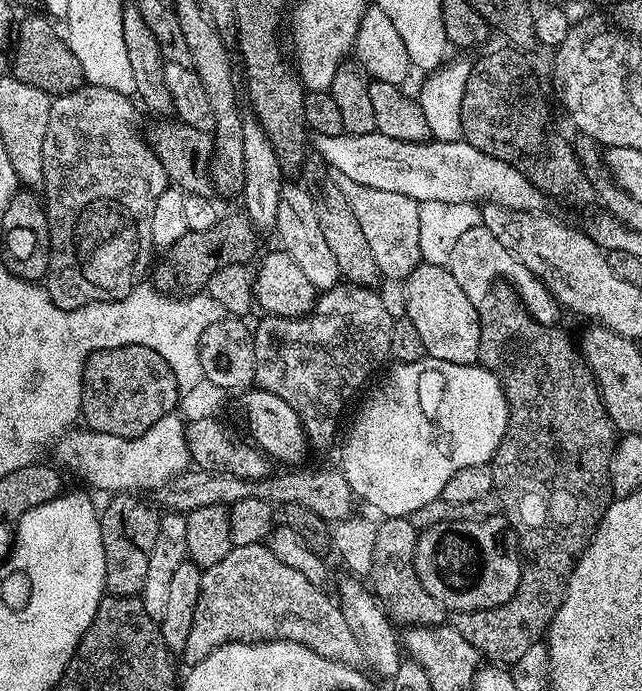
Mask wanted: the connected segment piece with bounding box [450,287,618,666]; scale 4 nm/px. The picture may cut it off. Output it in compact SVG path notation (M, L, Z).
M508 287L509 289L498 288L491 293L490 299L487 301L486 309L488 308L488 313L485 311L480 318L479 363L483 368L490 370L496 375L502 390L506 394L506 402L508 403L508 429L498 446L498 450L492 456L490 467L492 469L492 486L497 498L500 499L503 515L516 531L516 538L520 541L524 569L522 570L522 578L518 582L518 590L514 594L514 598L510 598L510 602L506 602L497 608L487 608L486 610L453 612L450 616L450 626L454 630L458 630L458 634L462 634L462 638L466 638L466 642L470 642L470 646L474 646L474 650L478 650L485 661L491 662L496 666L514 666L520 661L522 654L526 654L526 650L536 648L539 645L539 640L541 643L545 639L554 614L559 610L564 601L570 574L574 570L574 566L580 561L582 553L588 549L588 543L592 540L596 527L600 524L600 519L604 516L606 509L608 509L610 503L608 467L610 466L612 451L616 448L618 429L614 427L612 419L608 416L606 406L600 397L600 389L597 388L592 371L585 364L583 355L578 351L577 345L575 348L572 345L571 338L566 333L559 332L559 327L539 324L537 320L533 320L529 316L527 309L521 304L520 297L517 296L517 293L511 287Z

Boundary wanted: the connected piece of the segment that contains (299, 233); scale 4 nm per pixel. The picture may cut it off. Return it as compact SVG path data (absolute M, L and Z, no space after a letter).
M299 183L280 185L280 201L278 202L278 218L274 229L275 235L280 235L283 251L298 262L298 267L306 273L306 278L314 286L317 293L328 292L341 283L342 277L338 268L338 258L334 258L325 235L322 234L322 226L318 224L318 214L308 189Z

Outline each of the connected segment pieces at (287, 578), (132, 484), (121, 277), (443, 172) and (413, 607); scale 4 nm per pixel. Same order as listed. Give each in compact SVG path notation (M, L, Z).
M267 543L234 546L222 562L214 562L214 566L203 569L203 573L202 594L198 594L198 610L194 610L194 626L190 626L190 638L186 638L182 653L185 665L202 662L202 658L223 644L251 644L262 640L298 642L314 650L314 654L341 660L343 664L355 665L361 659L358 642L354 642L354 630L350 630L350 622L346 622L339 603L333 597L331 600L321 585L310 582L306 574L298 574L298 570L286 566L286 562L278 562Z
M173 414L158 418L158 422L150 426L150 430L129 440L91 430L69 430L55 441L55 463L61 469L69 468L70 471L77 472L89 484L89 489L97 488L100 492L108 492L107 494L136 494L141 491L139 488L163 489L190 468L188 443L184 433L186 424L178 417L179 415Z
M85 83L84 87L67 92L53 99L50 106L50 123L46 126L46 139L42 142L42 203L44 211L48 213L48 229L50 238L48 239L48 275L46 277L46 287L49 298L62 310L72 312L76 308L81 308L87 304L97 304L100 300L121 300L126 298L145 279L149 271L150 263L148 259L154 253L152 235L150 234L150 218L154 218L154 206L158 198L168 187L170 181L162 162L158 162L155 147L131 148L128 144L116 144L116 136L112 133L112 128L104 120L132 120L136 116L137 105L127 96L123 96L115 90L110 90L104 86Z
M381 132L350 135L318 135L310 140L311 149L337 175L350 178L371 189L406 194L416 203L450 202L470 204L489 202L524 212L541 211L546 197L509 163L470 146L462 138L454 142L413 141L390 138Z
M390 516L381 519L376 524L376 537L374 538L374 562L370 573L371 591L377 600L384 605L384 611L397 625L400 626L435 626L443 624L446 620L446 609L438 598L433 598L422 586L422 582L416 573L414 566L414 554L416 553L417 532L414 526L410 526L407 516Z

